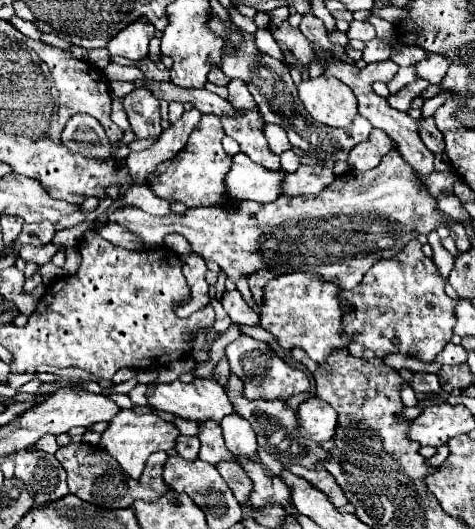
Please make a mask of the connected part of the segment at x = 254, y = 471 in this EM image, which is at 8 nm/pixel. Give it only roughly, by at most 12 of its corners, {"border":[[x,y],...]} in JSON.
{"border":[[241,459],[255,511],[293,507],[289,487],[259,461]]}

